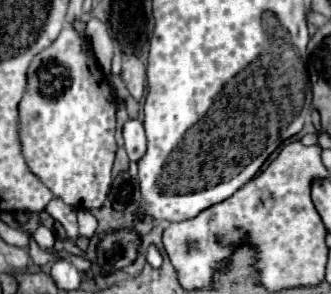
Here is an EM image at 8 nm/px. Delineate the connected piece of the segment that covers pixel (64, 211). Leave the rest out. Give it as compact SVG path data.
M54 198L54 200L50 200L50 204L46 206L46 212L64 226L68 240L74 242L74 240L80 236L80 234L78 234L78 222L76 222L76 210L74 210L74 208L70 208L70 206L66 206L62 200Z

